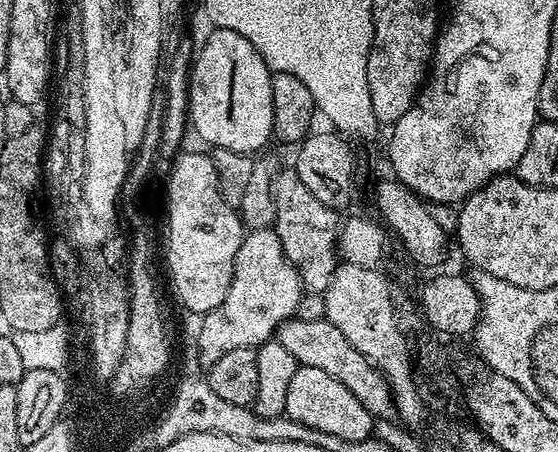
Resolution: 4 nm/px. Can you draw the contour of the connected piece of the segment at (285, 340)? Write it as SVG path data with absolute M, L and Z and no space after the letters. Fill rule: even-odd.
M289 318L276 329L274 339L285 350L290 350L290 354L294 354L297 365L318 366L326 370L326 374L338 378L338 382L342 382L342 386L346 386L346 390L350 390L350 394L354 394L354 398L358 398L358 402L362 402L362 406L366 406L374 418L380 419L381 416L388 420L397 415L396 402L387 378L365 356L358 354L358 350L346 342L346 334L342 334L342 330L338 330L338 326L334 326L328 319Z

